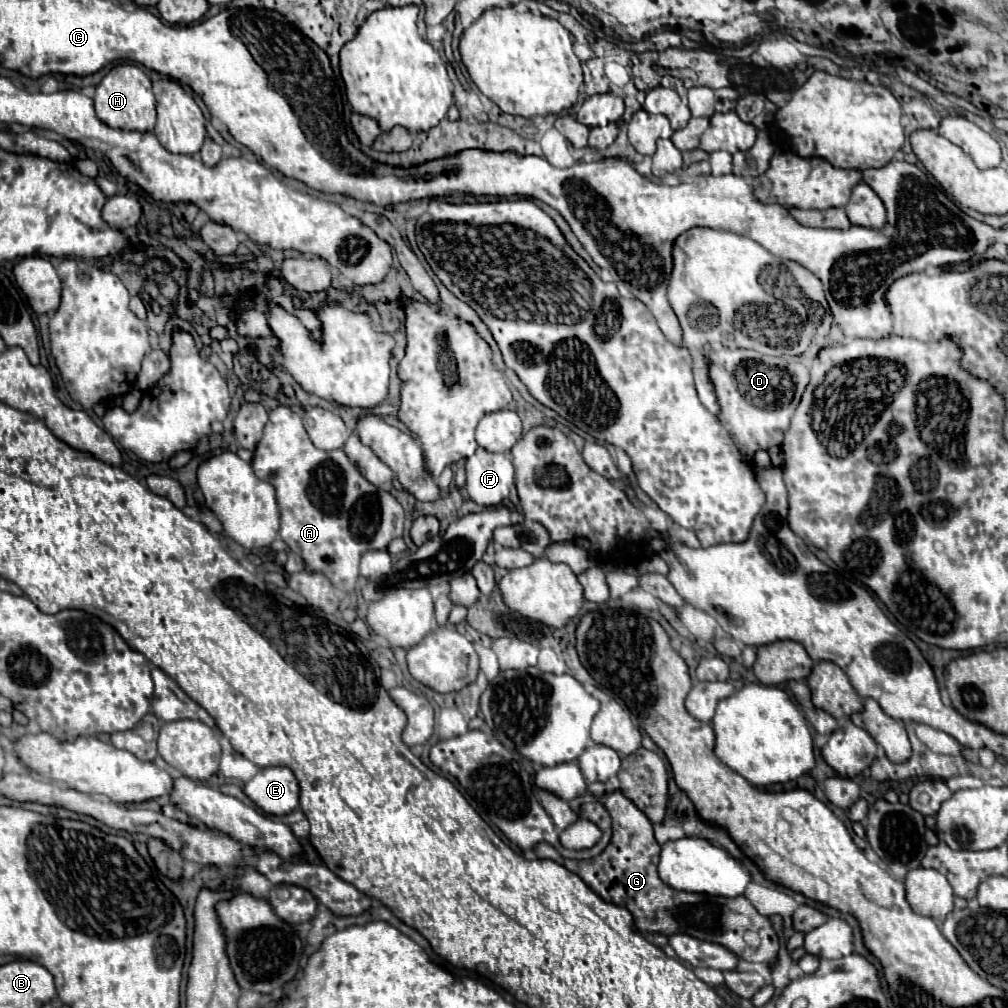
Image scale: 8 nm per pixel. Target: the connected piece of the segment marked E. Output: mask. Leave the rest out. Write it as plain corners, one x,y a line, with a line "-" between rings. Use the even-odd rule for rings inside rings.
285,766
261,768
253,780
243,786
243,792
265,812
283,816
299,804
299,784
293,772

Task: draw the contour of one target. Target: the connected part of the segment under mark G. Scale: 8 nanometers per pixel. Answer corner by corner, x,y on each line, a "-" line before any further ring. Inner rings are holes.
619,790
601,796
599,802
605,806
605,810
611,814
613,820
613,838
599,856
591,860
565,860
551,844
539,842
535,846
537,858
549,858
553,862
561,862
561,866
575,872
605,902
627,908
635,918
637,930
643,934
655,934
655,932
665,936
689,934
699,940
721,944
731,952
735,952
739,958
745,958
749,962
767,964
777,958
779,940
771,928
771,922
765,916
761,916
745,896
723,898
709,894
691,894
663,884
661,878
657,876
661,846
653,838
653,824
649,822
649,818
637,806
633,806
633,802
629,802
629,798
625,798
-
747,930
759,934
761,942
757,948
749,946
743,940
743,934

